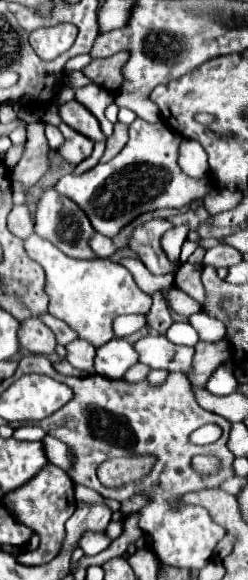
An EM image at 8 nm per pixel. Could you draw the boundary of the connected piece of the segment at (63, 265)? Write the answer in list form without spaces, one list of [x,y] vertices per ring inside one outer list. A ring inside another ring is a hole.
[[[32,234],[24,240],[24,250],[46,272],[48,312],[66,322],[78,334],[78,338],[88,340],[96,348],[114,338],[112,320],[116,316],[130,312],[148,312],[152,306],[152,296],[142,292],[132,274],[112,258],[74,260],[58,252],[54,244],[46,242],[38,234]]]

